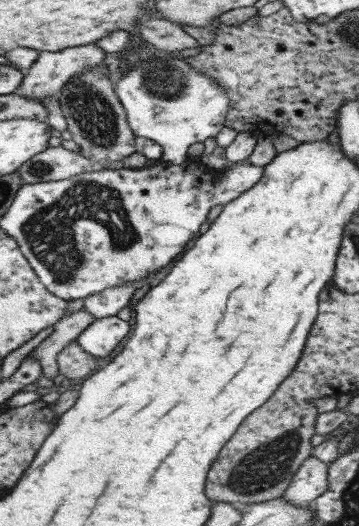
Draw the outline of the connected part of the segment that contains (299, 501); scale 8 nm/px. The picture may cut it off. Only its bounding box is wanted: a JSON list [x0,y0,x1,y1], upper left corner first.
[283,454,327,506]

